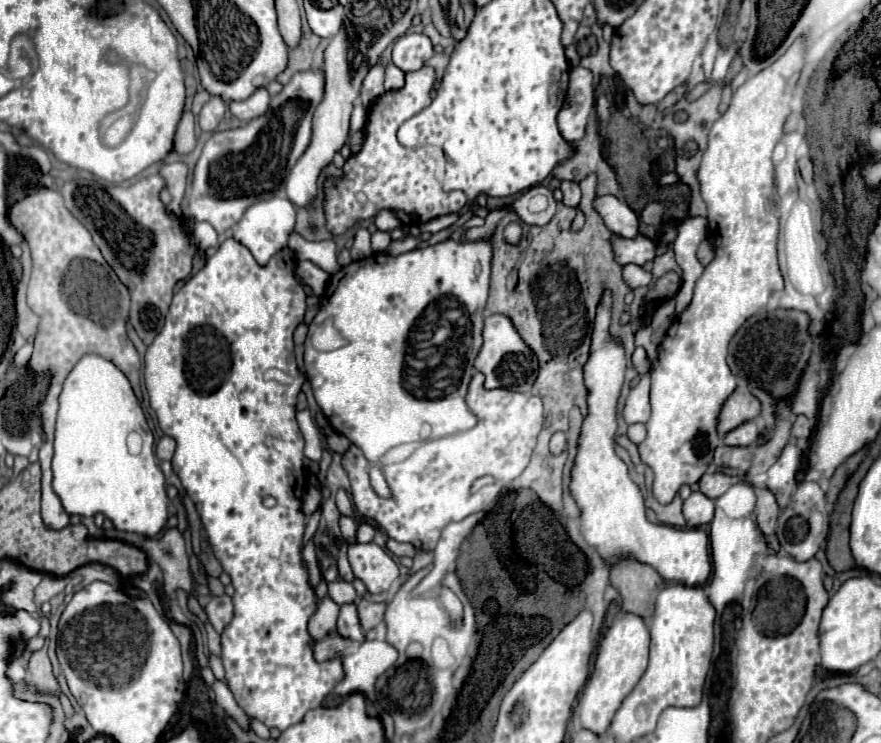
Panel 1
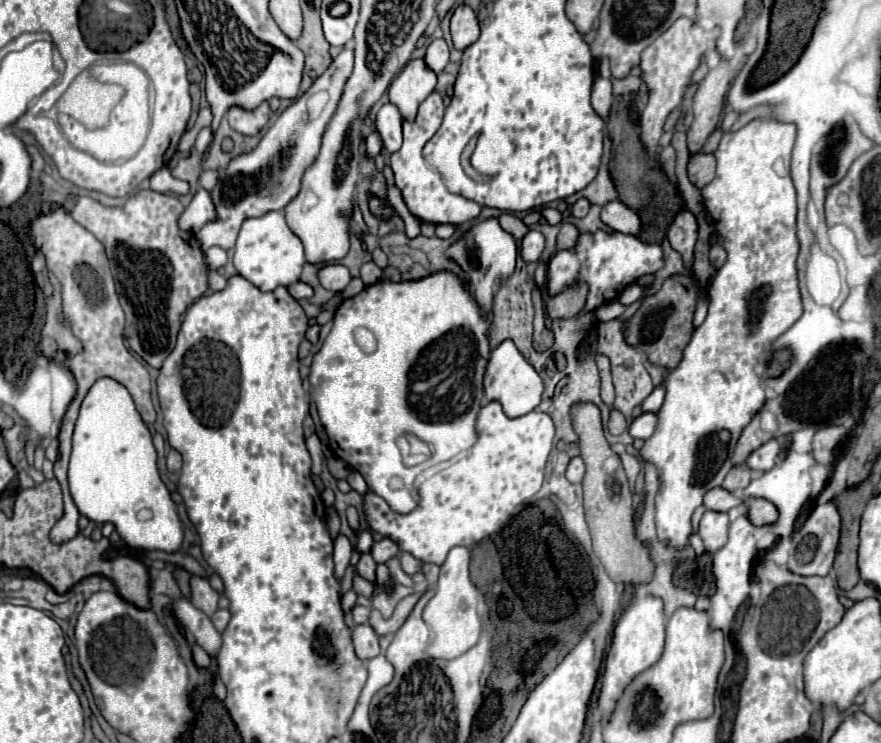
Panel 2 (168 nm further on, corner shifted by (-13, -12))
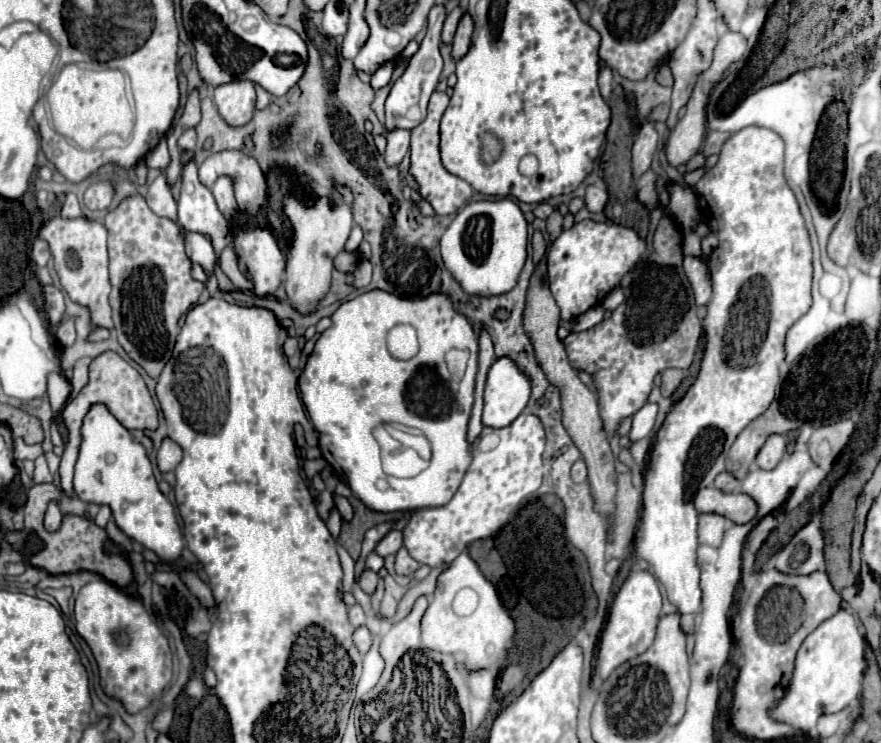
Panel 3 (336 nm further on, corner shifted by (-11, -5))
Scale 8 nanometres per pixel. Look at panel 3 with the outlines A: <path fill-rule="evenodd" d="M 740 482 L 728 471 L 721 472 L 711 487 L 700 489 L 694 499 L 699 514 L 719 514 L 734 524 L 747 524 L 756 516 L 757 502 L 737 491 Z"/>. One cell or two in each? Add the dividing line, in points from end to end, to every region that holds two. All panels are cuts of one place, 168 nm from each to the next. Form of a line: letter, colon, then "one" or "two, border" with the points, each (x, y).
A: two, border (712, 486), (717, 487), (721, 491), (736, 491)

